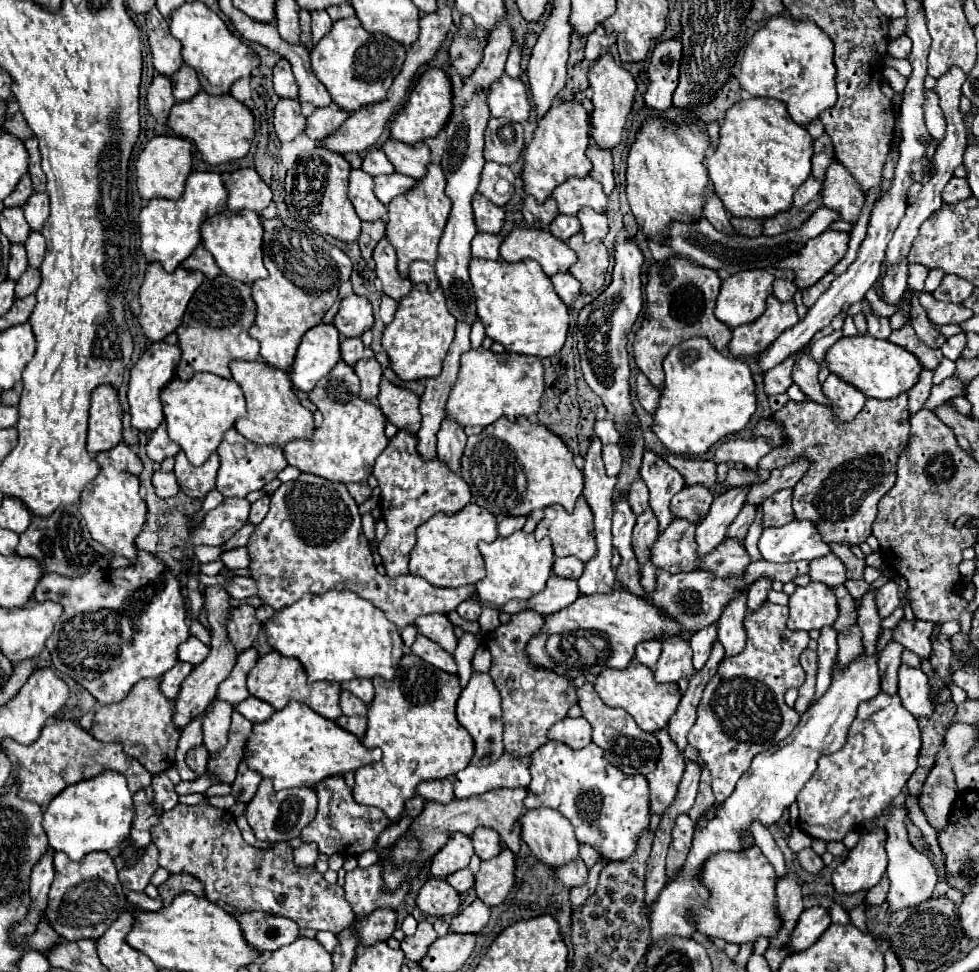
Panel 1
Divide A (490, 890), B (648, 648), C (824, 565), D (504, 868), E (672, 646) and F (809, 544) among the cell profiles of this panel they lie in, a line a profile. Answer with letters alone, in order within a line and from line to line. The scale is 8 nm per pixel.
A D
B
C
E
F

